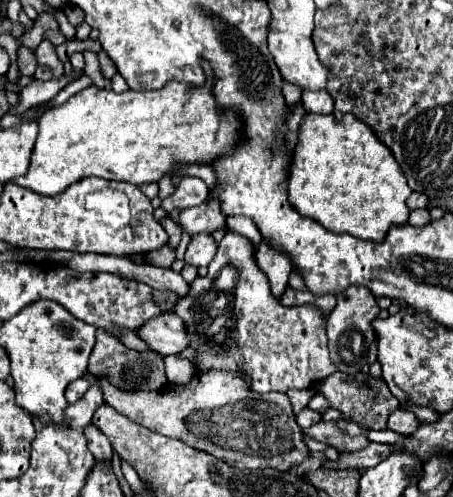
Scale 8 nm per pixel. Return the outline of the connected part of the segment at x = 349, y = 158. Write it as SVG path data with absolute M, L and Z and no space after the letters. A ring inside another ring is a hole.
M305 114L299 126L299 140L295 148L295 158L291 164L289 178L289 202L295 210L307 218L317 220L331 232L347 232L359 236L363 240L383 240L387 230L393 224L405 224L409 218L407 198L411 196L411 188L407 186L405 172L399 168L393 152L379 140L375 130L355 118L353 114L345 114L343 120L335 120L333 114Z

